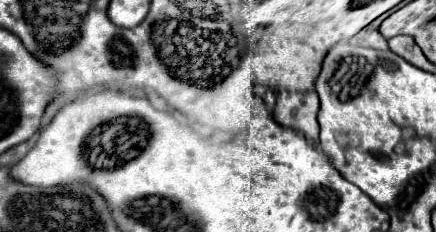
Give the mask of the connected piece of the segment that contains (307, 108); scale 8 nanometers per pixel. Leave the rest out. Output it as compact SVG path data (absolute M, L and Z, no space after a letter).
M278 93L272 115L278 125L294 129L318 145L318 109L320 103L316 93Z

